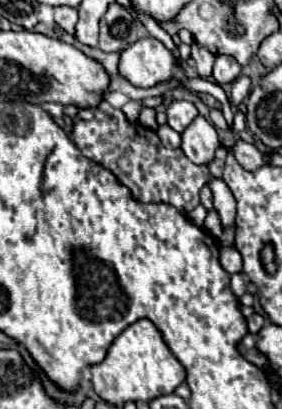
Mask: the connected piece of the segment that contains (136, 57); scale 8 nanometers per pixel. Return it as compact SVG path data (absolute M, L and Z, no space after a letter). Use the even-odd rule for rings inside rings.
M142 38L122 50L120 74L138 88L152 88L160 82L168 82L174 76L174 56L156 38Z

